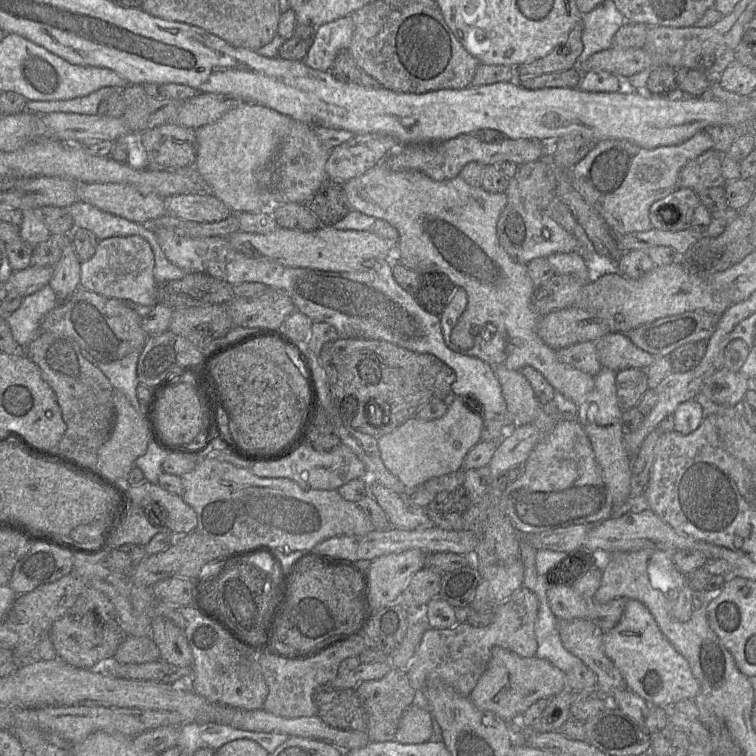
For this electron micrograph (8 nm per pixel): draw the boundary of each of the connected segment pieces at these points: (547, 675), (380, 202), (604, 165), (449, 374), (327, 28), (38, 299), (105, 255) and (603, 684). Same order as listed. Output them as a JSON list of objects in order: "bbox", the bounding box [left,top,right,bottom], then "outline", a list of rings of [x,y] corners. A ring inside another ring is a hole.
[{"bbox":[469,646,566,722],"outline":[[[494,646],[486,669],[469,698],[479,709],[491,711],[507,722],[514,722],[540,698],[552,698],[566,688],[565,672],[550,661],[537,656],[522,657],[503,647]]]},{"bbox":[342,162,594,404],"outline":[[[382,162],[376,164],[364,174],[342,184],[352,210],[376,219],[385,220],[396,228],[399,239],[396,245],[396,260],[418,274],[441,272],[456,286],[467,293],[467,307],[452,330],[451,340],[462,349],[474,345],[472,329],[485,324],[492,325],[504,338],[506,360],[503,365],[514,371],[530,366],[540,372],[555,391],[562,393],[575,404],[580,404],[594,388],[594,377],[576,368],[562,363],[557,351],[547,346],[537,333],[541,318],[533,307],[533,294],[536,289],[524,264],[514,261],[501,247],[497,222],[507,204],[506,193],[490,193],[480,186],[466,183],[459,175],[455,178],[435,181],[418,171],[390,170]]]},{"bbox":[570,130,713,236],"outline":[[[705,130],[697,133],[692,138],[684,141],[681,144],[673,145],[673,146],[661,146],[654,149],[641,148],[627,140],[602,140],[597,142],[592,148],[592,150],[572,168],[572,170],[570,171],[571,181],[574,189],[602,217],[602,219],[606,222],[606,224],[610,227],[611,231],[616,236],[623,236],[634,232],[644,232],[652,228],[649,218],[649,209],[651,205],[655,201],[666,197],[667,195],[669,195],[670,193],[672,193],[677,189],[679,174],[686,164],[697,158],[704,152],[712,149],[713,149],[713,140]]]},{"bbox":[318,337,455,438],"outline":[[[339,337],[326,342],[318,357],[344,424],[375,438],[394,431],[430,401],[444,401],[455,381],[454,371],[434,355],[412,352],[384,340]]]},{"bbox":[303,15,353,71],"outline":[[[350,15],[318,27],[312,37],[313,44],[303,59],[304,64],[314,70],[329,71],[338,53],[349,50],[353,31]]]},{"bbox":[6,284,57,346],"outline":[[[48,284],[23,297],[19,308],[6,318],[14,340],[27,346],[38,334],[42,319],[57,305],[57,296]]]},{"bbox":[80,236,156,307],"outline":[[[113,236],[98,240],[94,255],[89,260],[81,262],[80,287],[108,298],[152,307],[156,304],[153,269],[153,252],[142,237]]]},{"bbox":[558,618,627,695],"outline":[[[587,618],[558,620],[558,624],[564,647],[595,673],[598,690],[611,695],[627,687],[621,672],[604,652],[605,632],[600,627]]]}]

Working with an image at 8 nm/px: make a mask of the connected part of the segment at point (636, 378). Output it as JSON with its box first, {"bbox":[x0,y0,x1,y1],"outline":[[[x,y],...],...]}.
{"bbox":[616,368,649,410],"outline":[[[627,368],[616,372],[616,395],[621,410],[635,407],[643,393],[649,389],[645,370]]]}

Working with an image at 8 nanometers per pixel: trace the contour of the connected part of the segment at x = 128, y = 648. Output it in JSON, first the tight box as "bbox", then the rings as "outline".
{"bbox":[113,636,160,664],"outline":[[[125,636],[113,658],[120,664],[140,664],[160,659],[160,652],[151,637]]]}

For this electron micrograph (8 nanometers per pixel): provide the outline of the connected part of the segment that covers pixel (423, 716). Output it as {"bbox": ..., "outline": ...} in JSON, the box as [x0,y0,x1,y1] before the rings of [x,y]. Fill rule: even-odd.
{"bbox":[394,704,433,744],"outline":[[[412,704],[403,713],[394,741],[402,744],[418,744],[430,741],[433,716],[429,709]]]}

